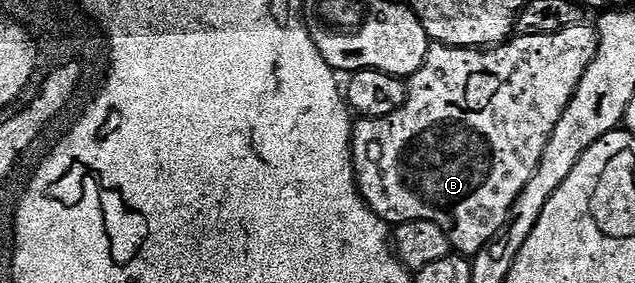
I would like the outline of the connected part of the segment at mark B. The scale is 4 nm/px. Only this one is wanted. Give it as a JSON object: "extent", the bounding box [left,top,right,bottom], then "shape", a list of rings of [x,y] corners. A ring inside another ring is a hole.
{"extent":[352,25,599,257],"shape":[[[581,25],[553,35],[520,33],[509,38],[508,42],[491,49],[448,47],[444,43],[429,46],[422,69],[418,69],[418,73],[414,73],[407,80],[408,100],[386,117],[381,119],[361,118],[353,126],[352,164],[356,166],[356,185],[360,189],[360,195],[364,198],[364,202],[368,204],[368,208],[389,225],[399,225],[410,221],[434,221],[434,225],[438,225],[446,233],[455,254],[465,257],[478,254],[498,233],[498,229],[504,227],[504,222],[508,220],[508,214],[514,201],[518,201],[518,193],[522,193],[522,189],[526,189],[526,181],[530,181],[530,177],[534,177],[534,173],[542,161],[546,141],[550,141],[550,133],[554,133],[554,125],[558,125],[558,117],[562,117],[562,113],[566,113],[566,105],[570,105],[570,97],[574,97],[574,93],[578,89],[578,81],[582,81],[581,73],[584,72],[586,64],[594,61],[599,40],[595,26]],[[578,39],[586,39],[586,52],[577,44]]]}

